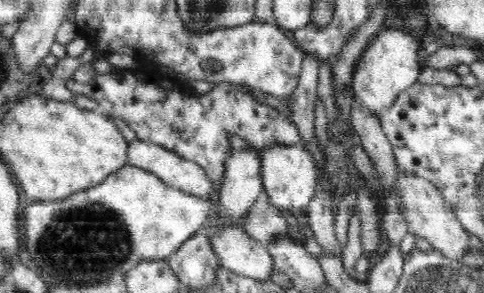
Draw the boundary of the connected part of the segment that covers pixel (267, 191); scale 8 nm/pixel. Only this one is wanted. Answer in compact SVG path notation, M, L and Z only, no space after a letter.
M269 143L262 149L260 174L263 187L263 199L269 201L279 211L289 210L295 214L304 212L313 201L317 189L317 162L315 157L301 144Z

